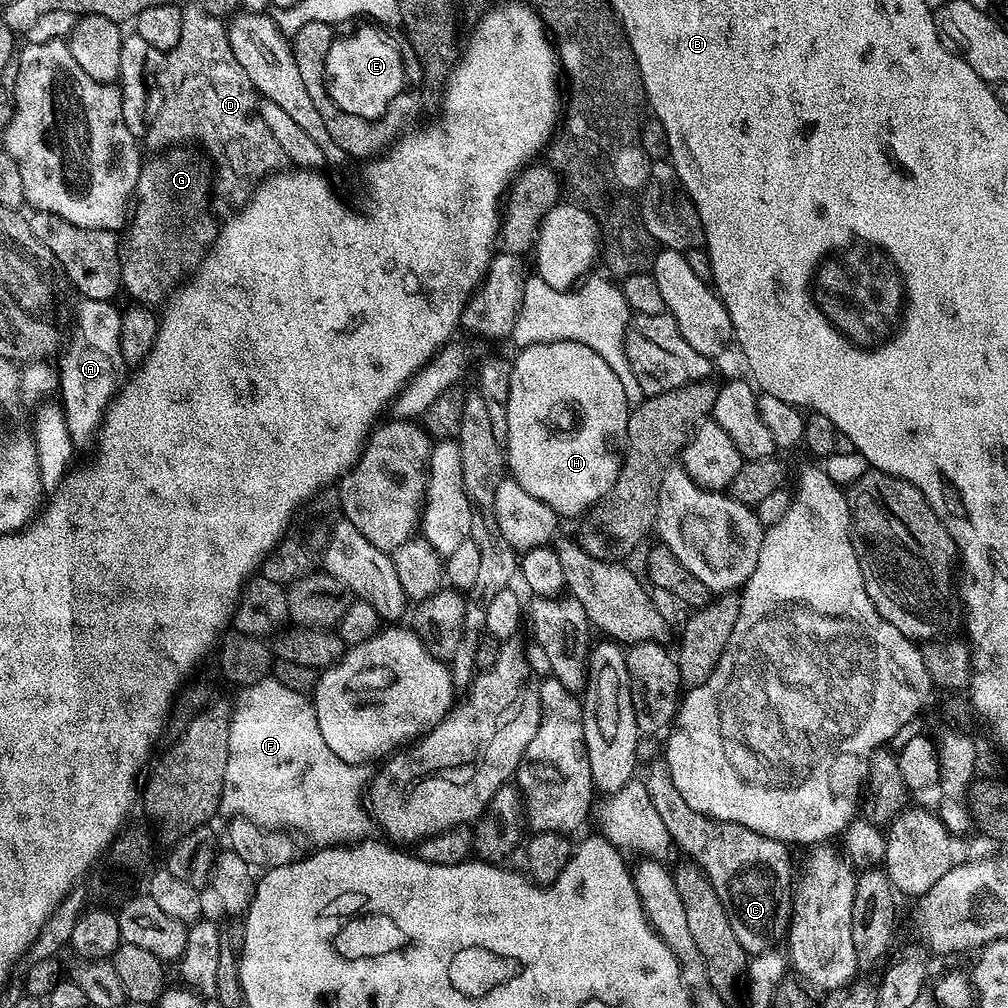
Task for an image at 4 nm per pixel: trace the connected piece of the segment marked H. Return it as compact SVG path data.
M542 342L541 344L531 344L519 349L515 353L516 360L511 361L512 373L510 374L510 398L506 406L506 426L508 427L508 438L506 441L506 468L510 473L511 479L526 490L526 494L534 494L538 502L546 502L550 510L556 512L557 517L564 516L583 517L588 509L600 500L605 499L611 493L614 482L620 473L621 453L612 445L612 436L627 437L628 434L628 413L630 405L626 402L626 390L622 390L622 382L618 382L618 374L590 350L590 346L582 346L582 342Z

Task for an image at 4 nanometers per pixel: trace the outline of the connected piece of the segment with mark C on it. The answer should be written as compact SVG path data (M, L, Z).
M659 762L643 777L644 788L654 802L654 808L666 825L673 845L685 852L691 863L697 864L710 886L714 886L714 894L722 901L722 910L726 910L726 918L730 918L730 926L738 942L752 956L760 956L763 952L779 949L785 943L788 928L792 925L792 905L794 903L794 868L788 857L789 845L780 840L766 838L746 826L738 826L734 822L722 822L686 806L686 798L678 794L678 786L674 786L674 778L670 778L667 763Z

